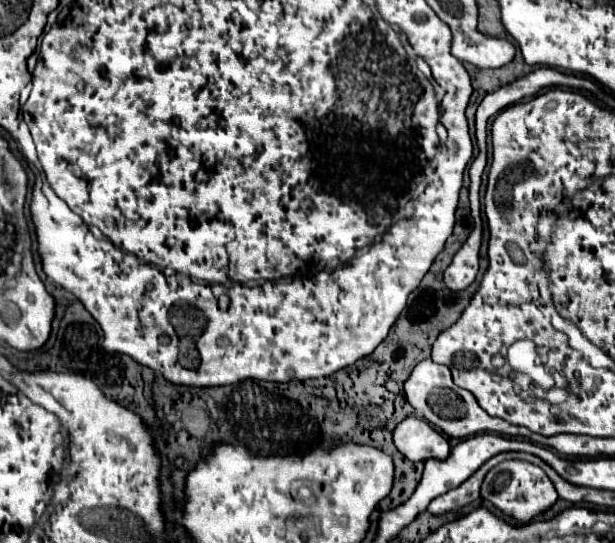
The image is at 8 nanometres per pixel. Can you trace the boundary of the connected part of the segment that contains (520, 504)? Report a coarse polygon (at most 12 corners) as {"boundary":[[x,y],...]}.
{"boundary":[[507,460],[481,498],[523,526],[557,502],[539,466]]}

